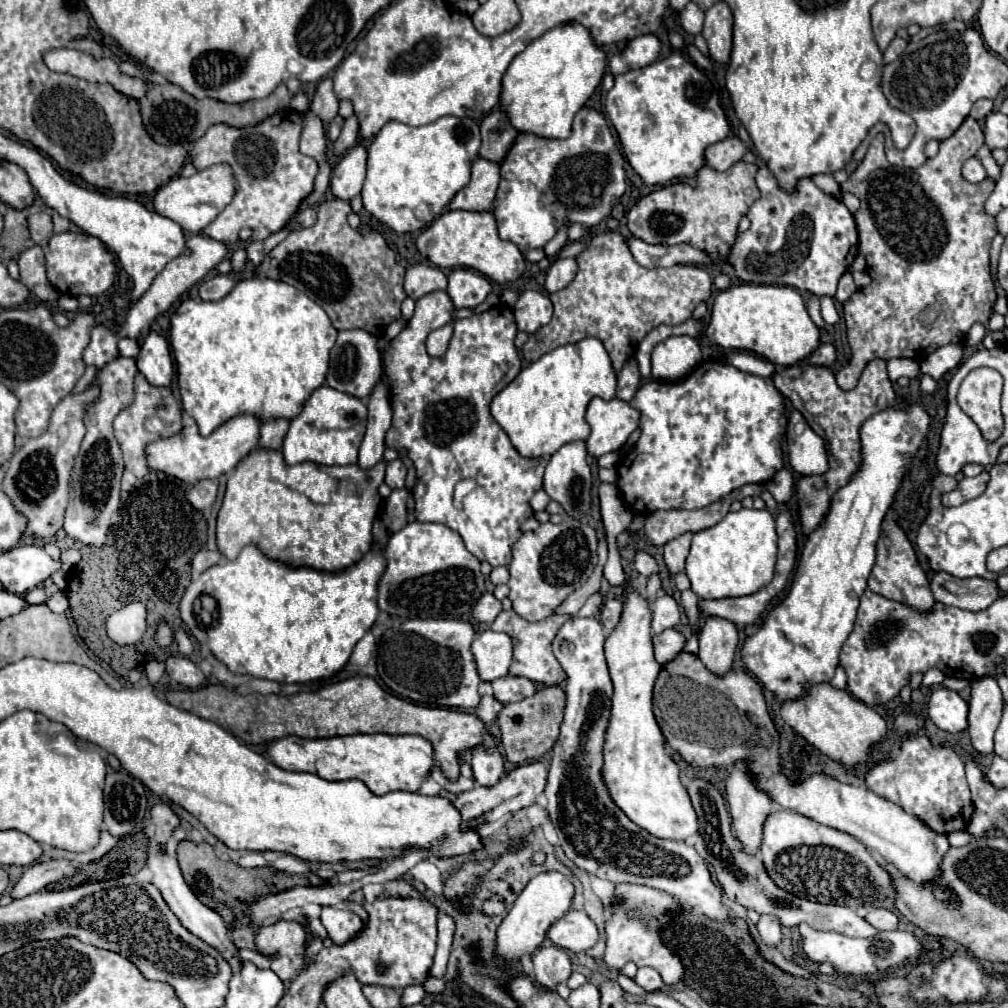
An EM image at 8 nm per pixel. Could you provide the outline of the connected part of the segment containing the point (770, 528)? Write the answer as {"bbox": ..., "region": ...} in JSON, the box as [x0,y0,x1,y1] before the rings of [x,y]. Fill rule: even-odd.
{"bbox":[686,509,776,599],"region":[[[766,509],[730,511],[720,523],[694,533],[690,555],[686,557],[686,575],[690,589],[700,599],[744,597],[766,587],[774,577],[776,565],[776,523]]]}

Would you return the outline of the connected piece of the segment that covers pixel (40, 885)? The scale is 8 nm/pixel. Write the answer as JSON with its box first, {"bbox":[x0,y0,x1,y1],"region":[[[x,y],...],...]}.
{"bbox":[12,859,78,899],"region":[[[50,859],[50,861],[40,861],[32,867],[28,867],[22,875],[22,879],[18,881],[18,885],[12,889],[12,897],[20,899],[26,897],[30,893],[36,893],[56,881],[60,881],[62,877],[74,877],[78,871],[78,867],[68,861],[68,859]]]}

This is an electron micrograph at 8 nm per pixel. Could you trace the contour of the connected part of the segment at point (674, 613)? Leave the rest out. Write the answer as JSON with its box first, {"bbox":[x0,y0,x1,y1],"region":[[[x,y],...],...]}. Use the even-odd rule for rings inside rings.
{"bbox":[652,595,680,635],"region":[[[670,595],[658,597],[652,605],[652,631],[658,635],[664,629],[676,627],[678,623],[680,623],[680,609],[674,597]]]}

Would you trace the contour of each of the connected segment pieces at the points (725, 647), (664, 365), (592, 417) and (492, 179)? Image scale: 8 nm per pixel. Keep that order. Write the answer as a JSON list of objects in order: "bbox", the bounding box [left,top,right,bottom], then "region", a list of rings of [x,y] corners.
[{"bbox":[700,617,738,675],"region":[[[706,617],[700,635],[700,661],[716,675],[732,669],[738,647],[738,627],[722,617]]]},{"bbox":[651,335,702,381],"region":[[[688,335],[668,337],[651,353],[651,378],[676,381],[686,377],[702,361],[700,345]]]},{"bbox":[586,397,640,457],"region":[[[594,397],[588,405],[586,421],[592,427],[586,439],[588,453],[592,457],[602,457],[610,451],[618,451],[628,441],[630,433],[640,423],[640,413],[618,397],[610,401]]]},{"bbox":[450,157,500,211],"region":[[[478,157],[472,163],[472,181],[452,199],[450,209],[488,211],[492,207],[498,183],[500,183],[500,165]]]}]

